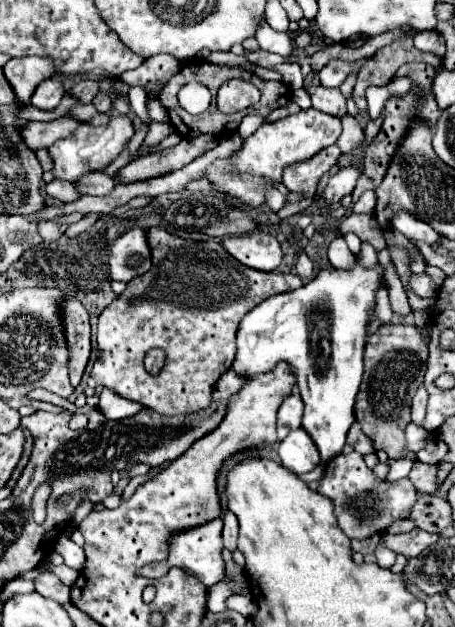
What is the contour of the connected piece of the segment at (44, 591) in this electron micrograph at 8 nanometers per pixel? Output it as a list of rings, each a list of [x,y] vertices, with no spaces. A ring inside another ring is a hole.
[[[34,578],[34,590],[46,598],[52,598],[60,604],[70,602],[70,588],[64,586],[58,578]]]

